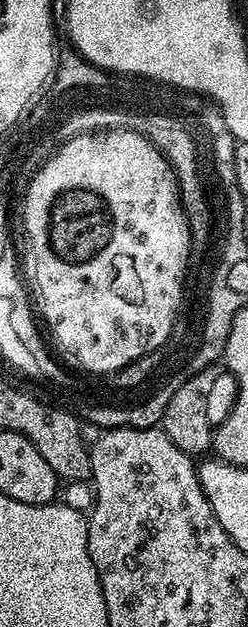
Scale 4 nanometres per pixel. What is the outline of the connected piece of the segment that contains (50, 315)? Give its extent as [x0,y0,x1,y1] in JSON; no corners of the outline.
[20,130,190,373]

